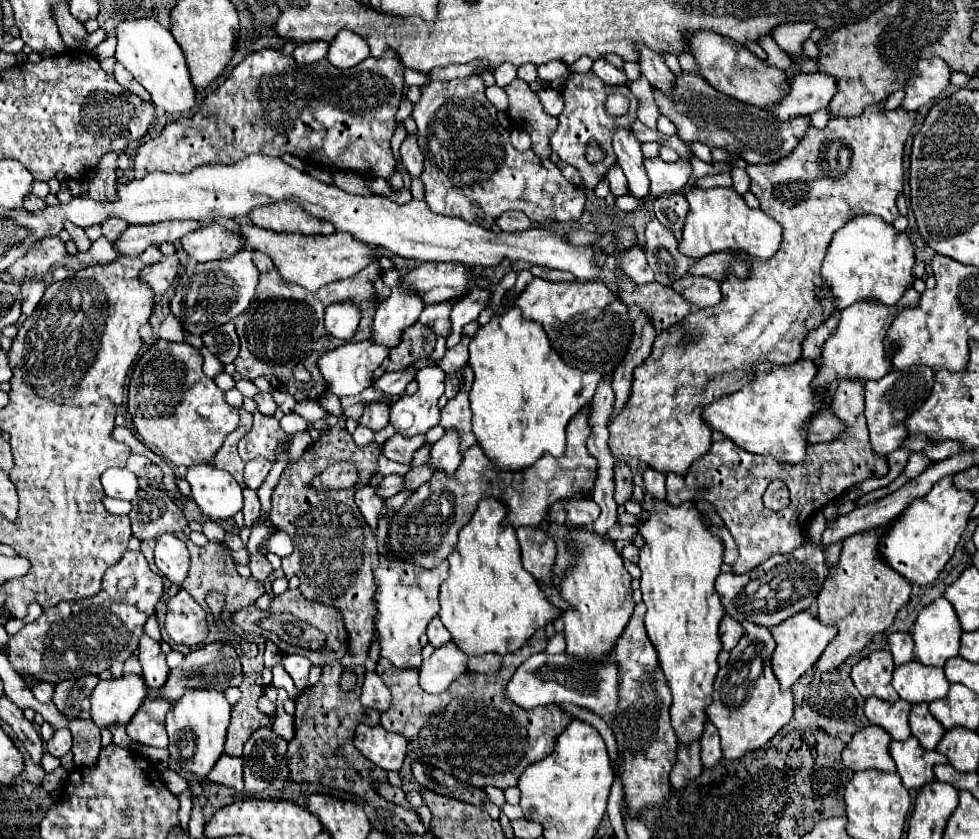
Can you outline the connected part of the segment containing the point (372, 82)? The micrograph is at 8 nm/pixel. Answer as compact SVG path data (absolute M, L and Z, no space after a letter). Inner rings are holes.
M266 48L266 50L258 50L258 52L252 52L248 54L234 70L232 74L228 76L228 80L214 92L210 94L202 108L198 112L186 118L178 118L176 122L168 124L160 136L156 138L150 138L146 142L140 144L138 148L138 154L134 158L134 176L140 180L144 178L146 174L150 172L190 172L192 168L196 166L202 166L202 164L234 164L236 160L242 160L244 156L250 156L250 154L266 154L266 156L284 156L284 154L292 154L292 156L298 156L300 160L304 160L306 164L310 166L324 166L328 170L346 170L346 172L356 172L362 176L372 176L372 178L390 178L396 170L396 160L394 160L394 154L390 150L390 138L394 134L394 114L398 110L398 104L400 104L400 98L402 98L402 92L404 92L404 66L400 64L400 60L396 60L396 54L394 52L384 52L384 56L380 56L380 60L374 60L372 56L366 58L364 62L360 62L358 66L354 68L348 68L348 70L338 70L334 68L328 60L320 60L316 64L310 64L310 66L298 66L290 56L282 56L278 50L272 50L272 48Z

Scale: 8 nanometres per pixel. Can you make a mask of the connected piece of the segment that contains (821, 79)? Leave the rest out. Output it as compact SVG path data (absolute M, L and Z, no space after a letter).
M796 74L788 78L790 92L780 104L774 104L768 110L776 120L790 120L794 116L808 116L826 108L836 94L836 80L828 74Z

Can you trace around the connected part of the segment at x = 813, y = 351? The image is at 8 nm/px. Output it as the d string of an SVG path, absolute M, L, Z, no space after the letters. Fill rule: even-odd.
M836 312L820 326L820 328L816 328L816 330L812 330L810 334L808 334L808 338L804 340L804 344L802 344L802 358L804 360L812 360L812 362L820 362L820 354L822 354L822 344L828 340L828 336L836 330L836 324L838 324L838 318L840 316L836 316Z

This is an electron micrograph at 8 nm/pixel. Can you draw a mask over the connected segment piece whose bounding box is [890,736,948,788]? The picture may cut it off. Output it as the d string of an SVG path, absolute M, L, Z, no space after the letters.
M910 736L904 742L890 742L890 754L898 766L898 774L906 788L922 788L934 780L934 764L946 764L948 758L936 750L924 750L920 742Z

